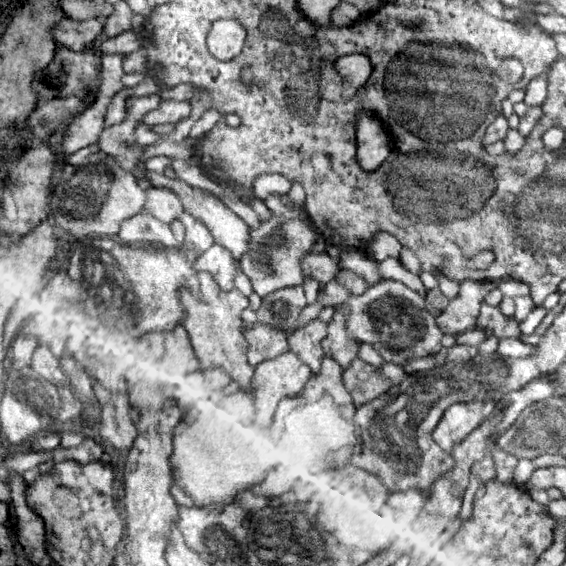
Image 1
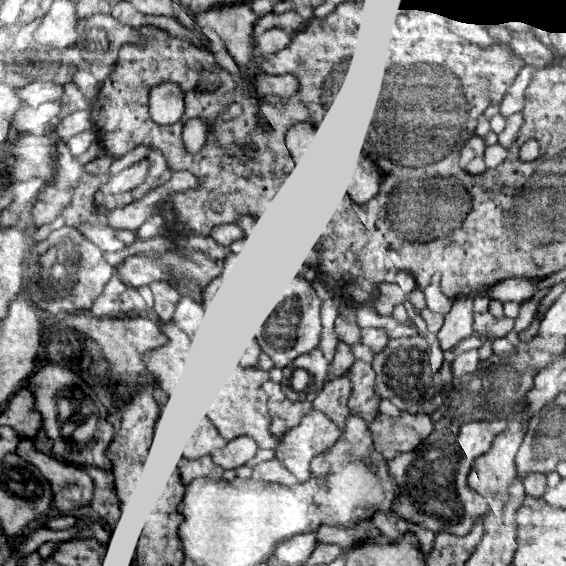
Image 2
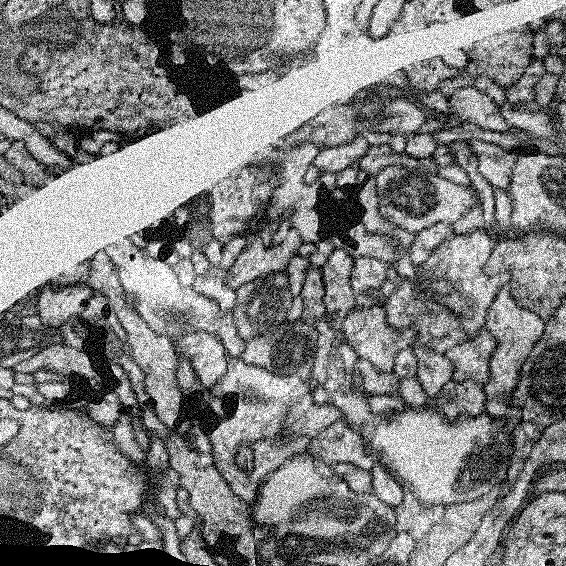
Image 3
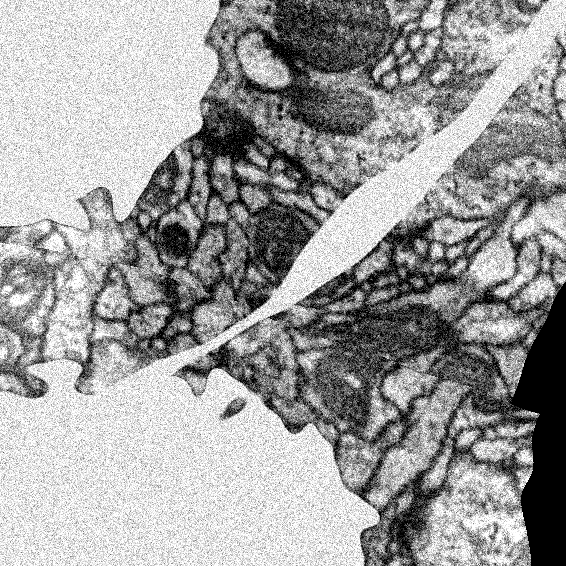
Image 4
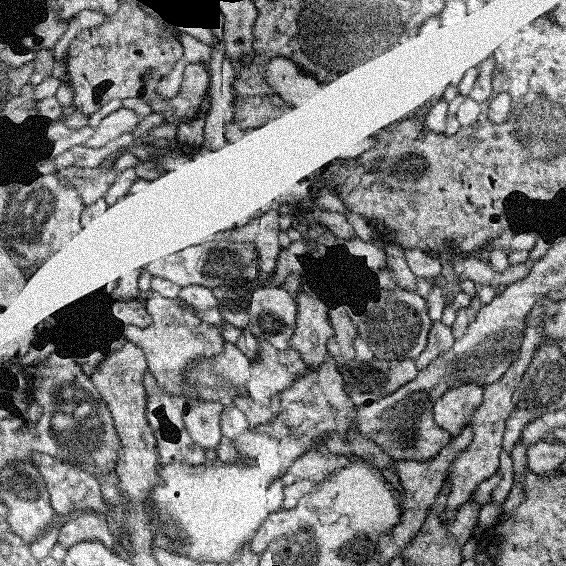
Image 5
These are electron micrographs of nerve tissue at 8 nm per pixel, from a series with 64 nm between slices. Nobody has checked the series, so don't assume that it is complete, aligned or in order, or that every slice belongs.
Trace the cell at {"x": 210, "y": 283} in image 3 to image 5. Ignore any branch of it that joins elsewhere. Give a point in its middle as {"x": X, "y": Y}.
{"x": 441, "y": 339}

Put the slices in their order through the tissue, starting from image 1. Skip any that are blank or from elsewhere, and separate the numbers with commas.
1, 2, 4, 5, 3

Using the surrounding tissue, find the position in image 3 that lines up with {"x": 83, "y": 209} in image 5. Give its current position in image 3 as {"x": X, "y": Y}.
{"x": 515, "y": 192}

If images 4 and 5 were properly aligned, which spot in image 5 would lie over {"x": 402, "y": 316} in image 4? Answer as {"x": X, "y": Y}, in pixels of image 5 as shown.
{"x": 484, "y": 341}

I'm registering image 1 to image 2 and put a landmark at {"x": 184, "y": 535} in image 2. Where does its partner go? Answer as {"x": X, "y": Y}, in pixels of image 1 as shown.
{"x": 168, "y": 463}

